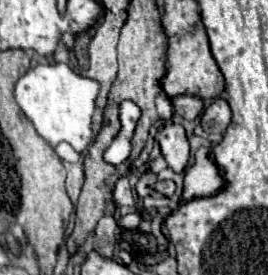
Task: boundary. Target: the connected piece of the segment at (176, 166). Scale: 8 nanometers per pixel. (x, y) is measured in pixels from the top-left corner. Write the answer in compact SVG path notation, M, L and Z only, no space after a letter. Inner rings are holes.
M180 124L164 126L164 130L158 134L158 144L168 166L174 172L182 172L190 158L190 144L184 128Z

